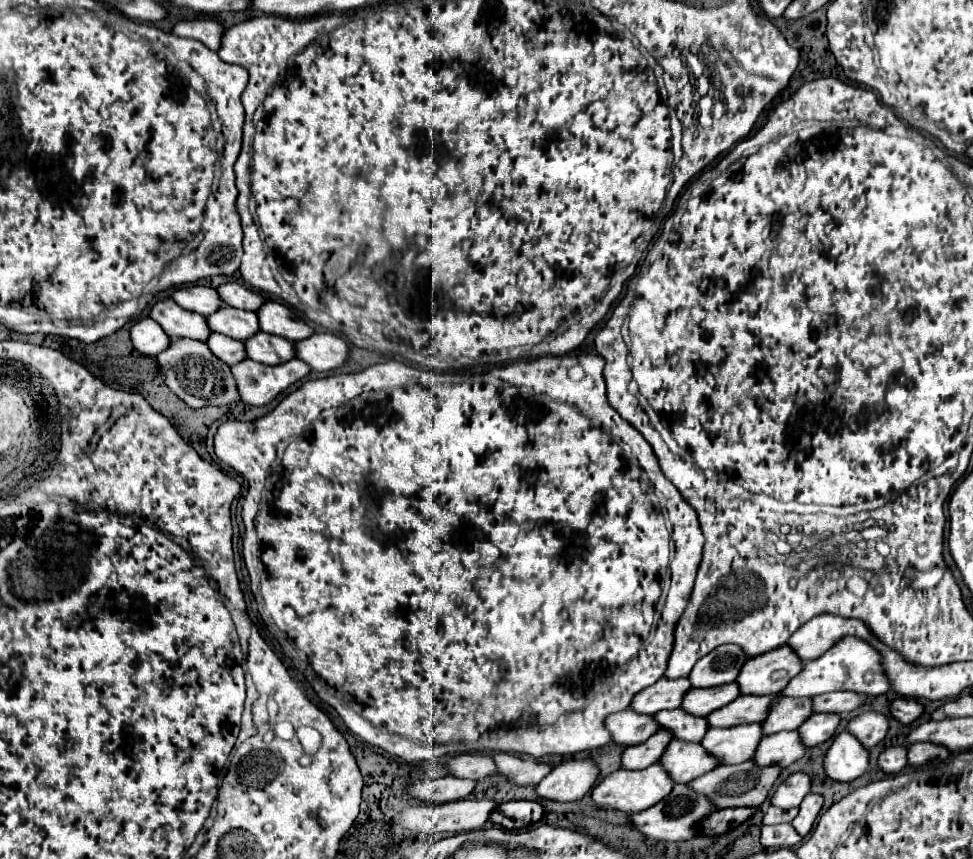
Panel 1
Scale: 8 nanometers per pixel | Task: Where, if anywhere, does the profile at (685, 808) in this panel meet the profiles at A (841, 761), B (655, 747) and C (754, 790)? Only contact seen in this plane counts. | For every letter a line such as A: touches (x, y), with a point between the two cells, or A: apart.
A: apart
B: apart
C: touches (702, 795)

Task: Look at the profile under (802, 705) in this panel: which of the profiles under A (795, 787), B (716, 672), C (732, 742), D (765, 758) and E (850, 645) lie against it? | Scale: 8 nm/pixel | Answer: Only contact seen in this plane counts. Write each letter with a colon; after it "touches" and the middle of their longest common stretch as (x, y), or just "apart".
A: apart
B: apart
C: touches (762, 728)
D: touches (779, 732)
E: touches (795, 697)

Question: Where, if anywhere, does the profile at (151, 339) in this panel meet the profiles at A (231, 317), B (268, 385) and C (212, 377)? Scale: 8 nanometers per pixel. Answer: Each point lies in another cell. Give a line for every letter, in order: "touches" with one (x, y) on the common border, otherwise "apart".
A: apart
B: apart
C: touches (163, 350)

